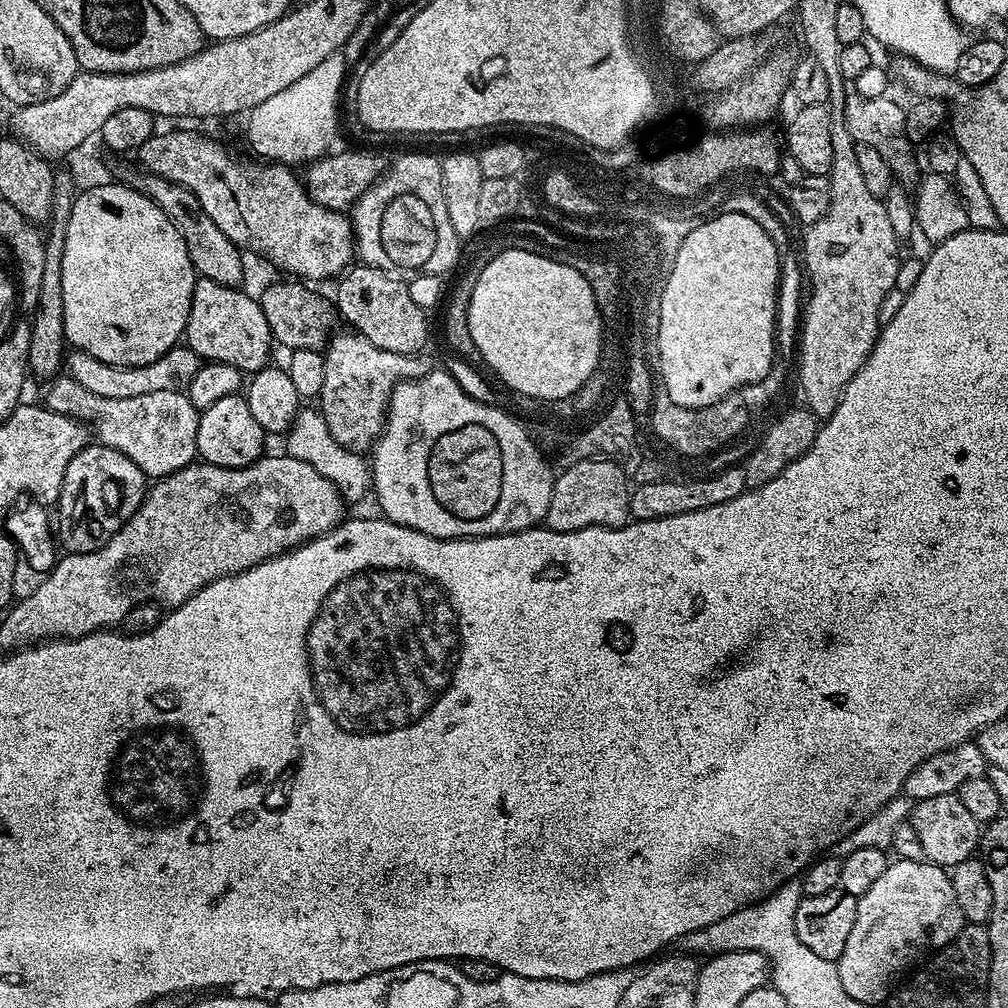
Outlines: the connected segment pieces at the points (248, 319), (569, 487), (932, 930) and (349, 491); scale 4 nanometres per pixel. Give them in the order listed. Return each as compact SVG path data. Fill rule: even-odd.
M197 279L192 291L188 324L183 339L187 347L200 355L201 361L217 360L234 366L245 374L269 367L268 355L274 349L272 331L266 326L266 314L262 314L259 299L240 292L239 287L227 288L218 282Z
M607 458L569 464L553 479L547 527L555 532L573 532L583 528L623 528L629 523L630 480L617 461Z
M893 859L882 878L857 899L854 930L850 930L846 950L842 950L836 961L838 978L842 978L846 994L865 1006L883 1005L901 979L899 976L919 956L927 957L944 948L961 932L965 923L951 875L945 869L927 860Z
M301 407L296 415L296 421L286 433L288 439L287 455L298 458L302 462L310 462L322 478L330 478L330 482L340 491L345 501L360 500L370 492L370 464L361 453L349 452L343 448L330 434L330 426L326 426L324 416L315 407Z

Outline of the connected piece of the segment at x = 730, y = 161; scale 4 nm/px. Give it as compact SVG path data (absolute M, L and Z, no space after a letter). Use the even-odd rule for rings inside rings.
M732 130L727 134L701 135L703 144L698 148L656 160L656 163L644 168L644 173L647 173L648 179L660 184L664 191L677 193L681 198L706 191L711 184L718 183L731 172L757 172L760 176L775 177L780 170L781 137L779 140L772 132L756 131L760 130Z

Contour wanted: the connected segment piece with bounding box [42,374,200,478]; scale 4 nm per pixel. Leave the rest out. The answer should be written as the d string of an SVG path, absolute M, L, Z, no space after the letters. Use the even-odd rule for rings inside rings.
M57 374L45 384L48 385L44 388L43 407L54 410L58 414L66 414L81 422L87 422L94 429L95 439L99 443L126 454L126 458L130 458L130 462L134 462L134 466L138 466L138 470L142 470L145 477L172 476L197 459L196 443L200 412L188 401L184 392L157 390L154 394L141 394L139 398L102 398L98 394L90 394L90 390L74 382L74 378L67 374Z

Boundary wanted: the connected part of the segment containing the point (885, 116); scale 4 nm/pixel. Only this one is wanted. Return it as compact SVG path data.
M848 94L844 97L844 125L850 130L850 138L854 138L860 144L870 146L890 166L893 177L901 185L912 186L921 179L922 168L916 165L916 152L912 139L906 134L906 122L904 121L905 109L899 108L892 101L891 95L887 96L857 96Z

